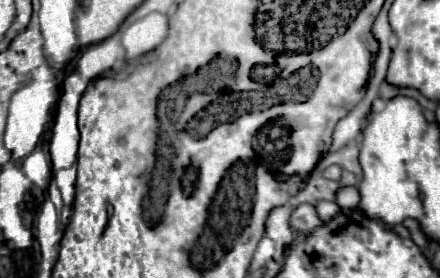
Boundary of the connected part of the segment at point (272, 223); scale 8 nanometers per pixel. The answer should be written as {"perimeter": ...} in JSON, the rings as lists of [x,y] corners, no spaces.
{"perimeter":[[[280,205],[268,213],[266,225],[264,225],[264,235],[270,237],[276,243],[276,251],[272,255],[274,261],[283,261],[284,245],[290,245],[294,239],[293,230],[289,226],[289,218],[292,210],[288,205]]]}

